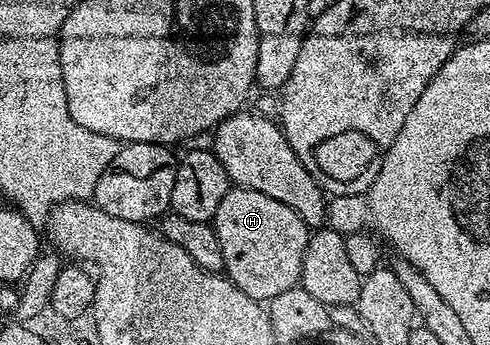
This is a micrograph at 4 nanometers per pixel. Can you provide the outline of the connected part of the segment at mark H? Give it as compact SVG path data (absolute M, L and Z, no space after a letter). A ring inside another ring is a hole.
M231 187L224 199L220 199L220 207L216 207L212 224L216 239L220 239L220 255L225 276L253 301L269 303L276 295L295 288L301 282L304 251L311 230L302 221L301 215L292 211L292 207L284 207L280 199L272 199L272 195L260 195L260 191Z

